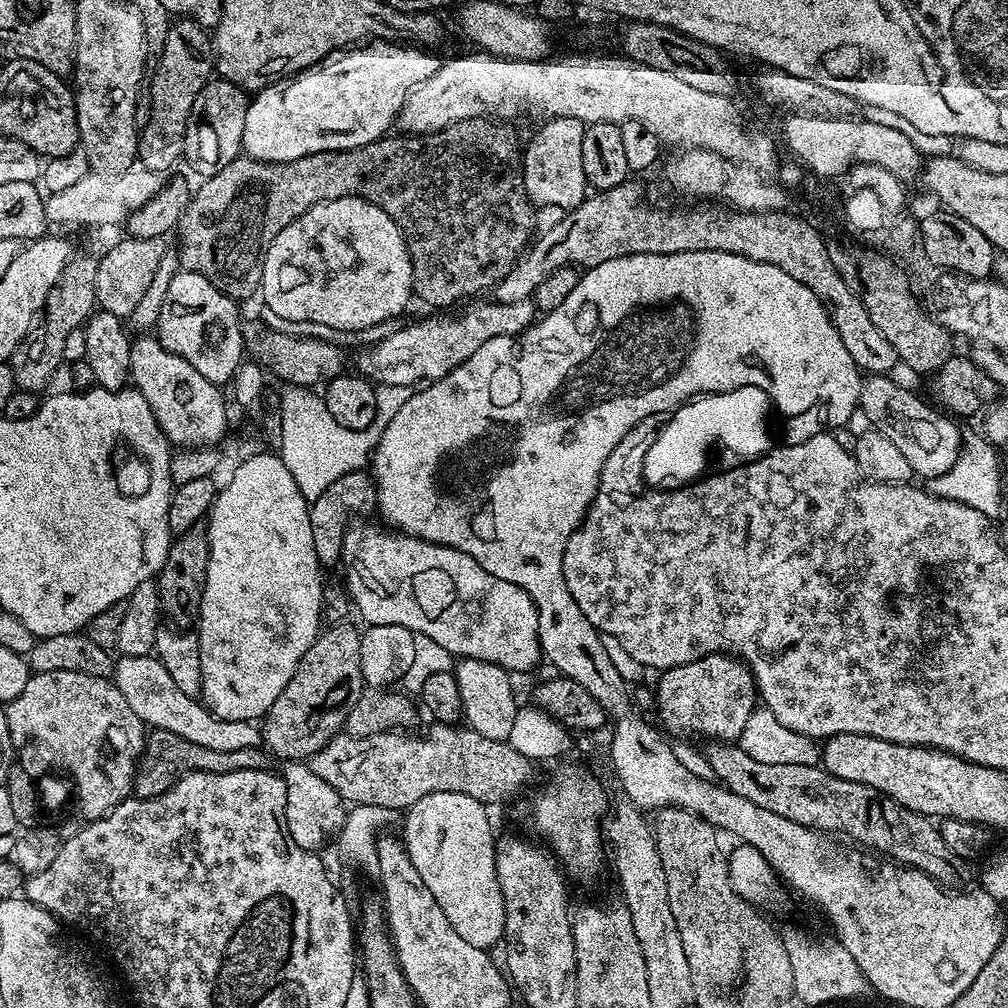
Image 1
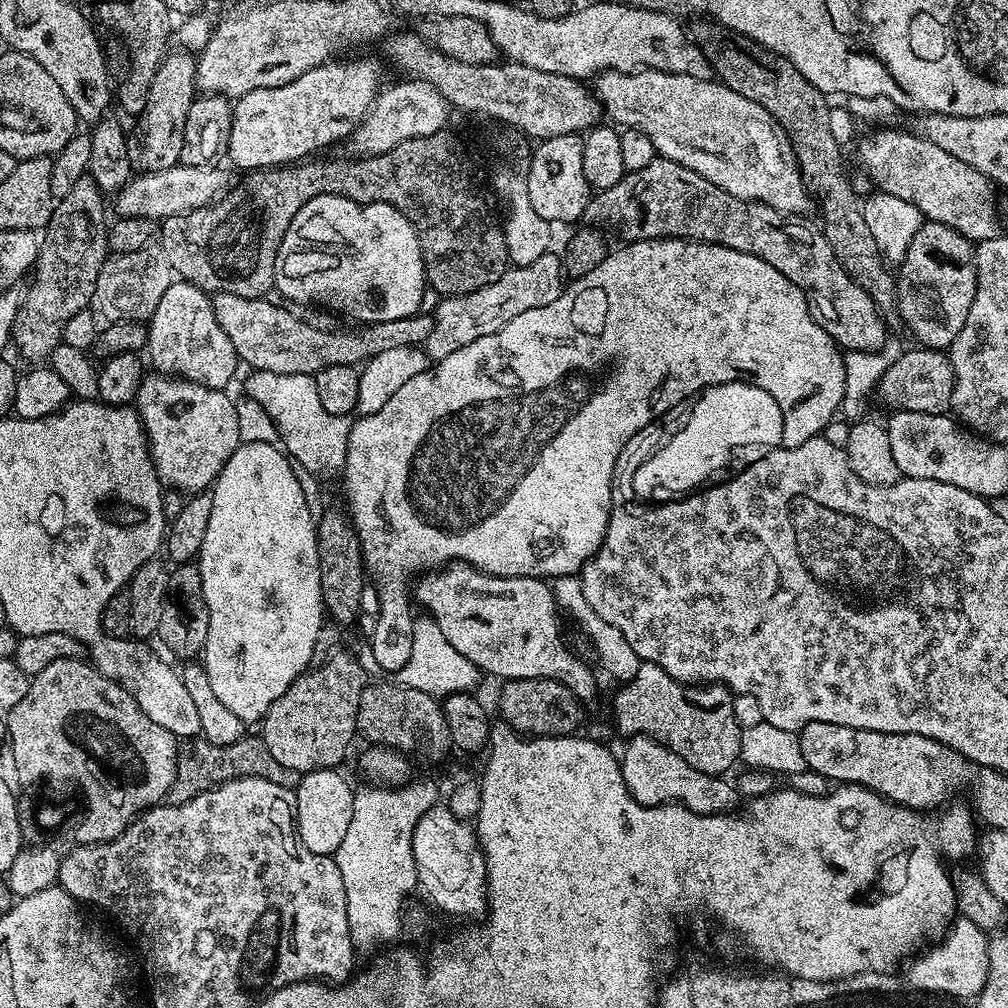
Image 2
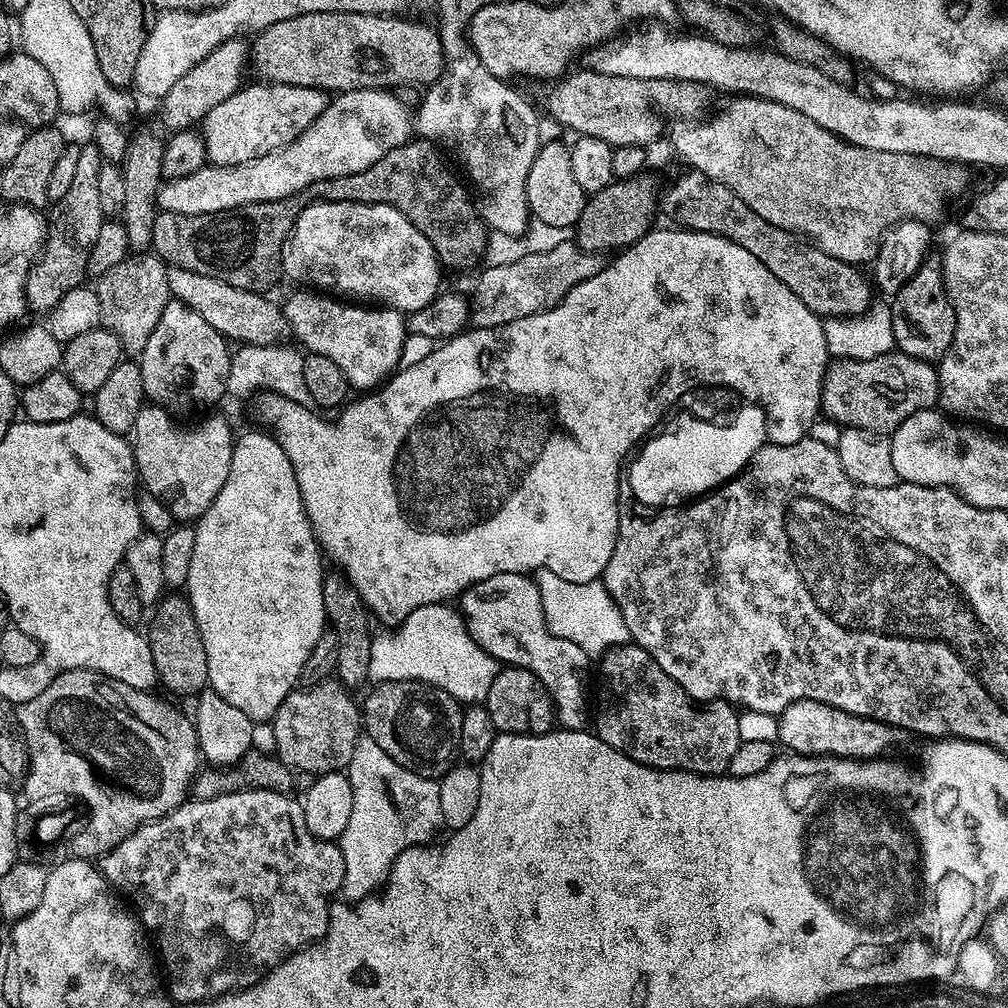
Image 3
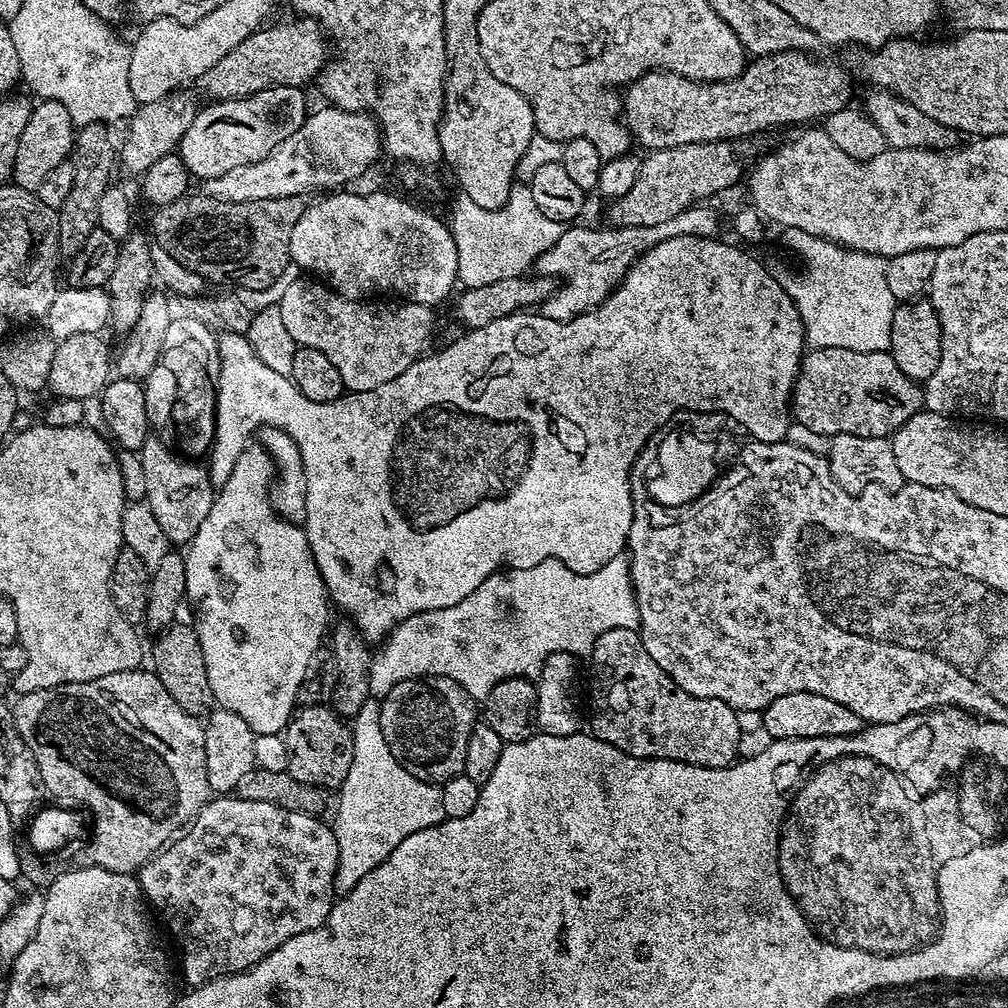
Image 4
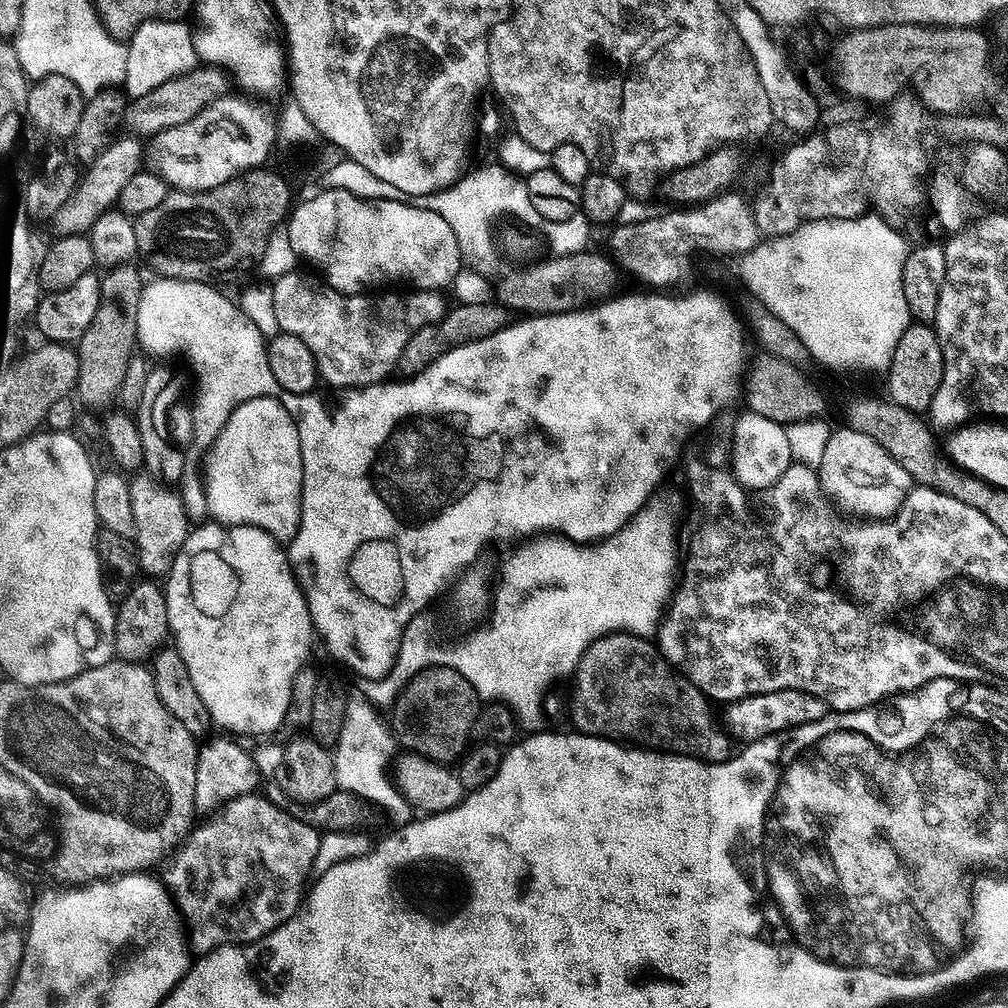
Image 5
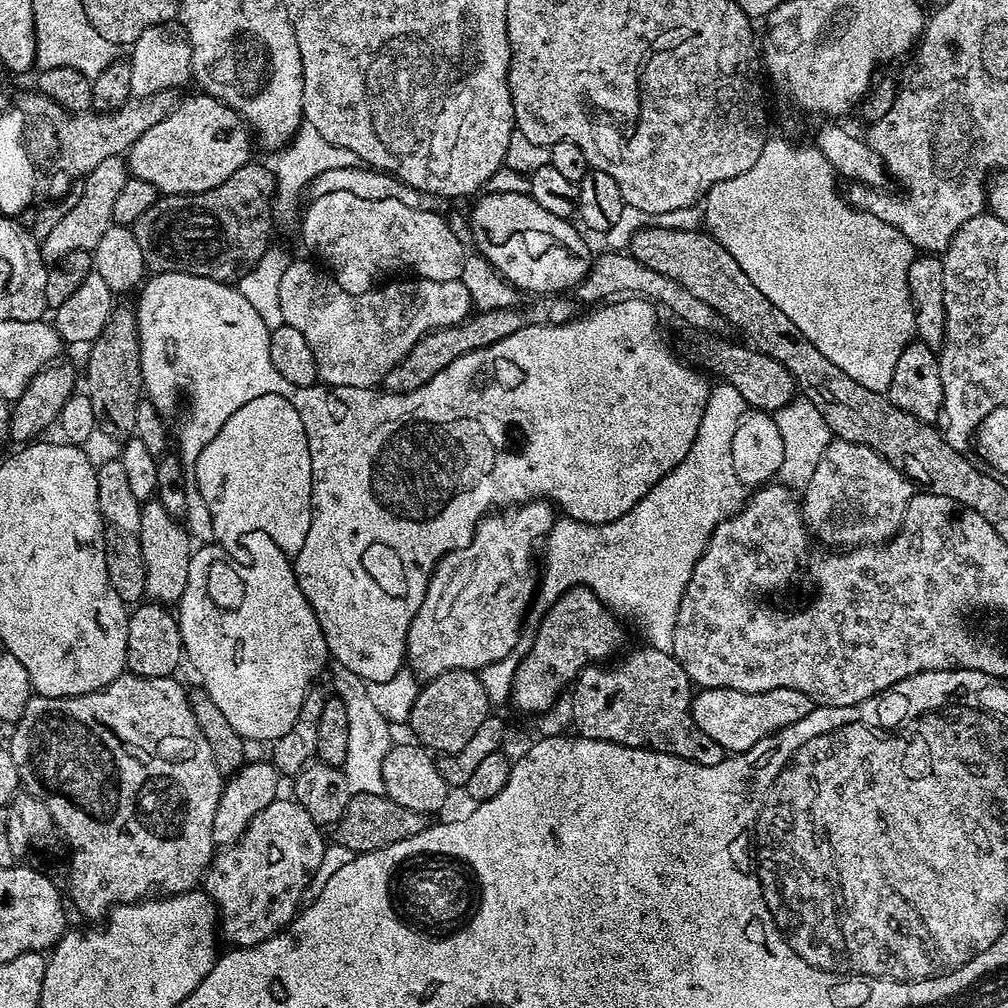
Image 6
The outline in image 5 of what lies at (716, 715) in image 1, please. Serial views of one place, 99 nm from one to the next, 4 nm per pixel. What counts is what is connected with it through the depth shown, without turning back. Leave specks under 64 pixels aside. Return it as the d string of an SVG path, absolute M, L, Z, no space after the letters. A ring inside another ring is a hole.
M611 632L602 638L598 638L582 654L574 673L576 685L572 688L572 724L571 727L577 732L584 733L585 736L600 736L603 740L615 740L625 746L635 746L637 748L647 748L653 752L670 752L673 756L689 756L695 760L702 760L706 764L721 764L722 761L733 755L734 740L726 731L725 725L716 721L716 716L712 713L713 701L709 700L704 693L697 690L691 682L679 675L675 668L660 655L659 647L651 639L643 636L635 636L629 632Z

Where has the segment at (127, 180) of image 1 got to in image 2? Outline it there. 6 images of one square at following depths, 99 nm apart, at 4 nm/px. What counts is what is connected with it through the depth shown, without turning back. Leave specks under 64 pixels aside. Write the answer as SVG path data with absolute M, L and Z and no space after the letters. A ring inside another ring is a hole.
M179 163L166 170L133 175L126 187L115 193L115 215L117 217L141 216L153 222L163 222L169 216L183 216L186 212L207 208L209 204L217 203L229 191L229 188L228 176L220 169L220 166L211 164L186 166Z

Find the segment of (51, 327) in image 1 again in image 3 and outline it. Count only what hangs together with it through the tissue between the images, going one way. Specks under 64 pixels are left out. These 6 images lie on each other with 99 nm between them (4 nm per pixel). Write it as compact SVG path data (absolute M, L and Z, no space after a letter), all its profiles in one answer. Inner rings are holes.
M85 144L78 154L70 190L66 190L66 194L51 205L52 213L47 213L43 247L26 278L25 298L32 312L51 312L68 293L85 283L94 238L98 238L98 230L106 223L102 206L98 206L98 170L102 159L95 144Z

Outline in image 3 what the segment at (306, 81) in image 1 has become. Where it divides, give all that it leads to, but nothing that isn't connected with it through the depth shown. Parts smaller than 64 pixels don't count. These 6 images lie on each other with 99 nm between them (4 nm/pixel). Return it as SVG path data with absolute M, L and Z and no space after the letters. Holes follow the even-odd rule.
M255 82L249 86L242 86L226 102L218 102L214 110L205 114L202 121L202 143L204 155L209 165L234 166L242 162L250 162L254 158L262 158L262 154L270 154L298 138L306 126L310 126L322 114L326 103L325 93L319 88L306 86L290 86L289 84L269 84Z

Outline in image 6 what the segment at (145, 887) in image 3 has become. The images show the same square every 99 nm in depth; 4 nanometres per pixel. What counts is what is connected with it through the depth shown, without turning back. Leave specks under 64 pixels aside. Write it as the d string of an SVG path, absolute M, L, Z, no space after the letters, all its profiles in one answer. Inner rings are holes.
M277 798L266 806L250 822L239 840L234 844L221 847L212 857L208 871L204 873L202 881L203 891L207 892L212 899L218 913L218 928L229 940L229 945L238 948L249 948L255 944L261 944L277 932L288 927L297 915L300 904L300 892L307 889L313 883L316 871L324 860L324 836L321 825L306 814L302 805L297 804L295 799Z

